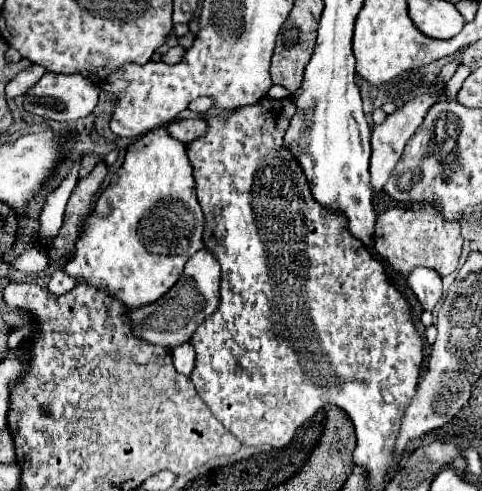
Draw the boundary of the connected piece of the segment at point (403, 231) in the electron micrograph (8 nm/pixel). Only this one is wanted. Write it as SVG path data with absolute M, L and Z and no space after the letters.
M416 203L412 207L392 207L378 217L374 249L402 275L406 275L416 265L424 265L440 271L440 275L444 277L458 267L458 257L462 251L460 223L444 221L434 207L428 207L428 203Z

